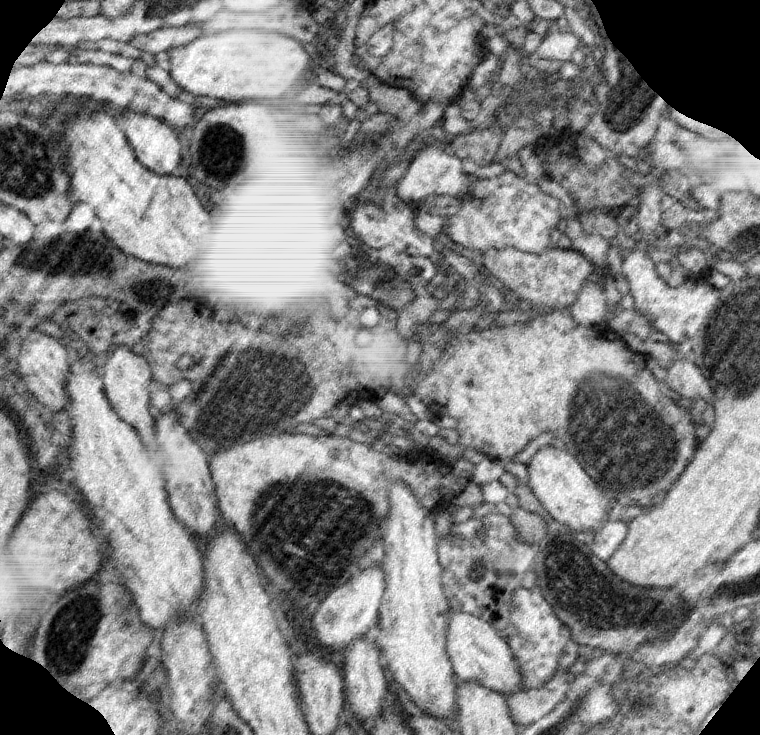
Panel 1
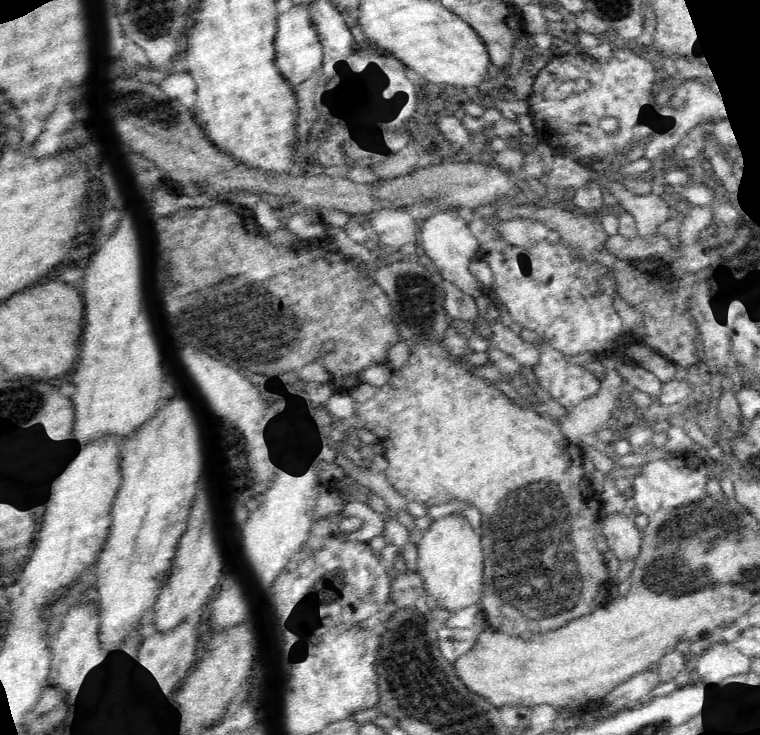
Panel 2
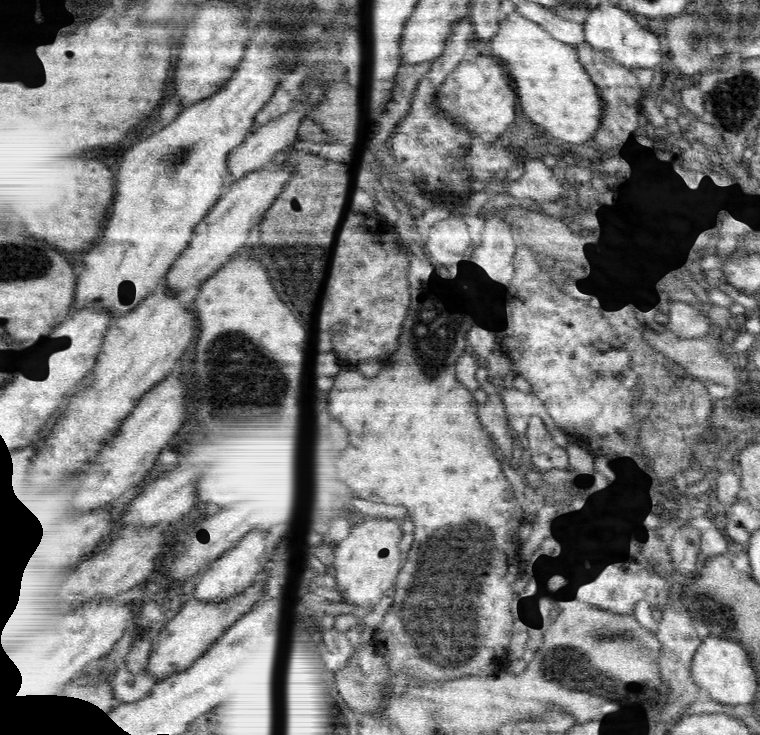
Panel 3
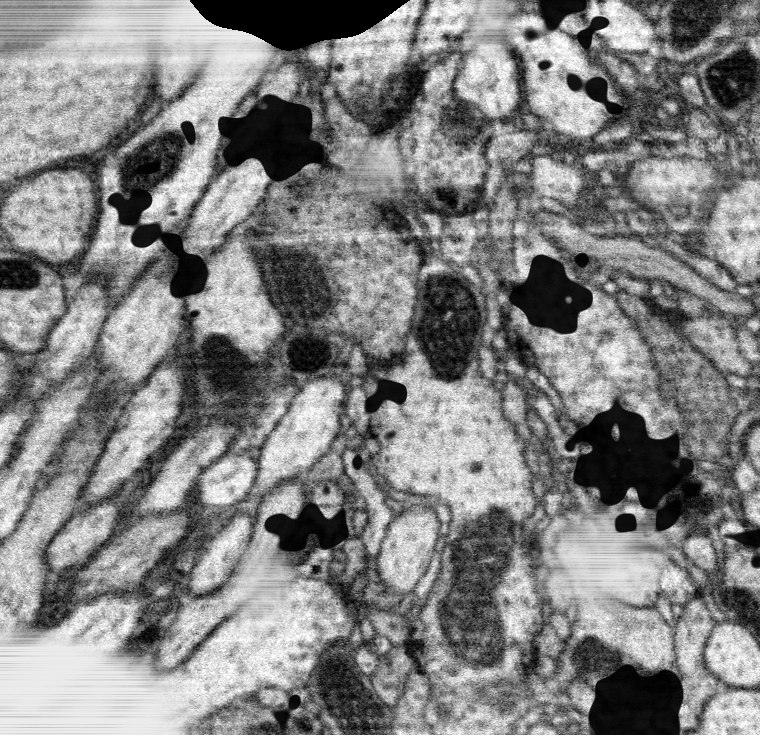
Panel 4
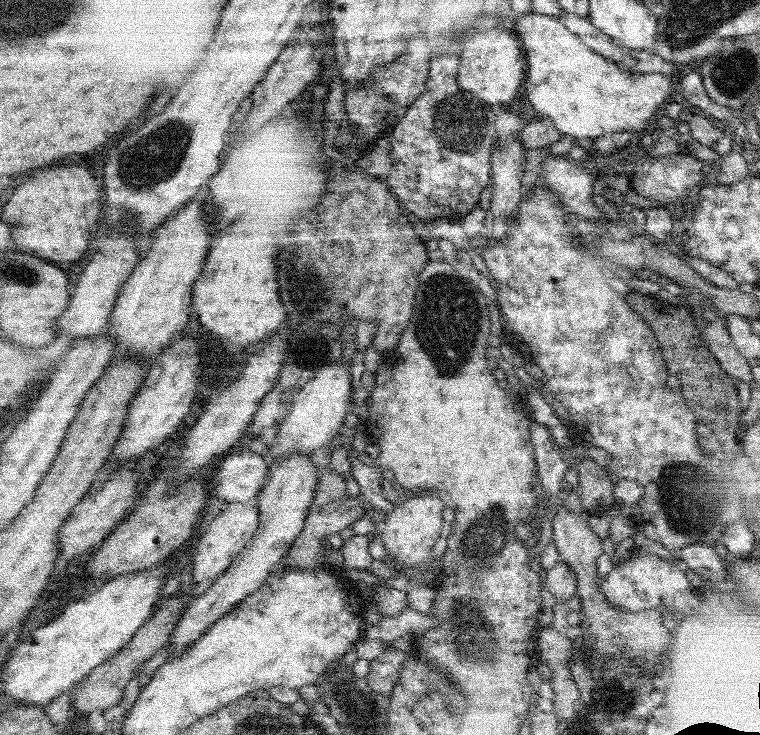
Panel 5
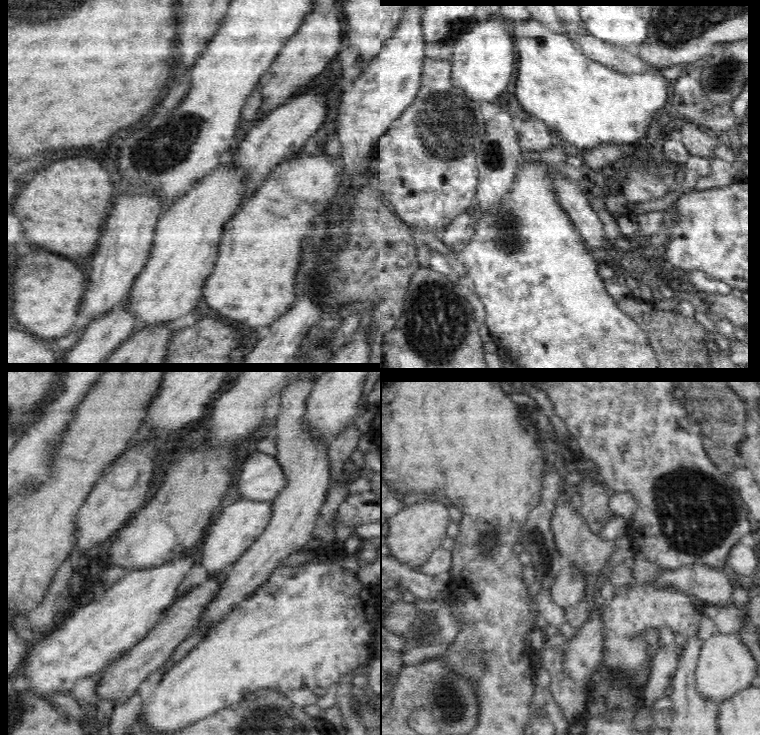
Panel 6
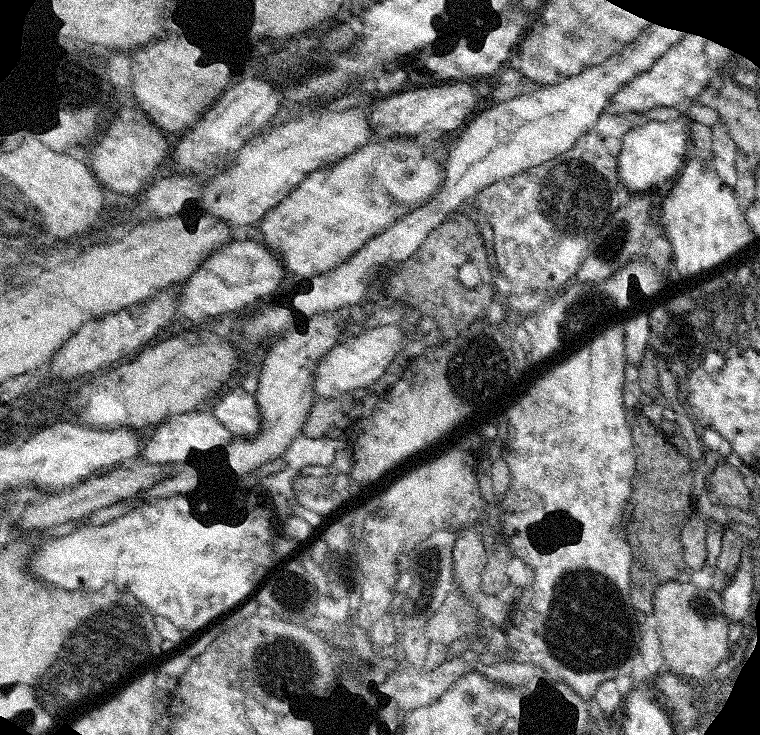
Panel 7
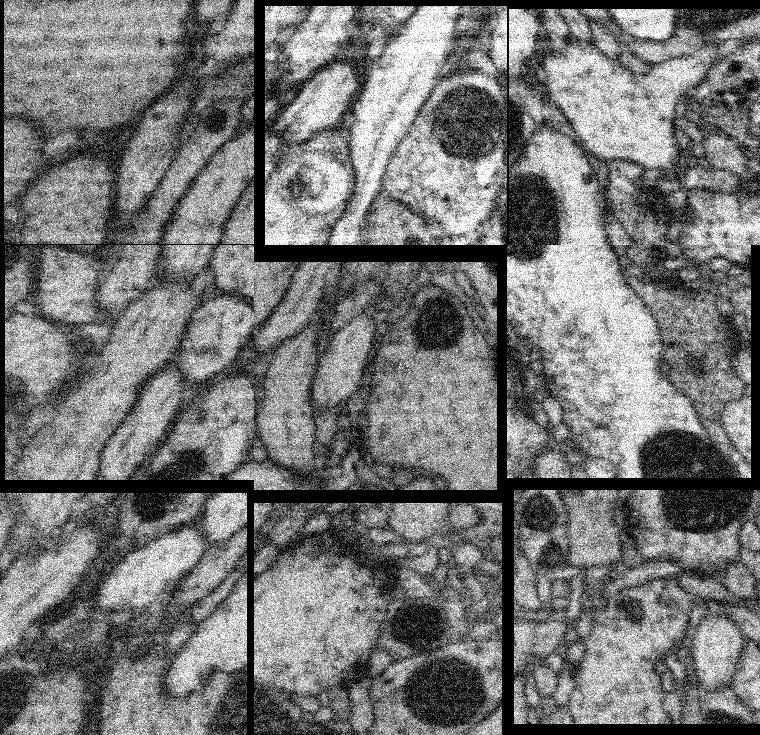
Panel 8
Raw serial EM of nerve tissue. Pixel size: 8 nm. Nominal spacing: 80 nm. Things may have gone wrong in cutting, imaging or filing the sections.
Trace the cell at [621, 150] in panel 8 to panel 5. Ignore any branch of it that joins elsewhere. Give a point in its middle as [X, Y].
[584, 93]

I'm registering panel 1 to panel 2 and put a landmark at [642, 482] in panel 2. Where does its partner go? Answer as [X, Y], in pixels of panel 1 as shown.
[667, 317]

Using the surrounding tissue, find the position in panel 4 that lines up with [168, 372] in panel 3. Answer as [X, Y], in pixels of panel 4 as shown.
[152, 381]

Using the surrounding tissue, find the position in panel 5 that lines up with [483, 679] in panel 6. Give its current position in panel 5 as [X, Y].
[482, 665]

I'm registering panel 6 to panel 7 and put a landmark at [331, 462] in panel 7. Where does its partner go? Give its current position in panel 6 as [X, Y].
[371, 468]

